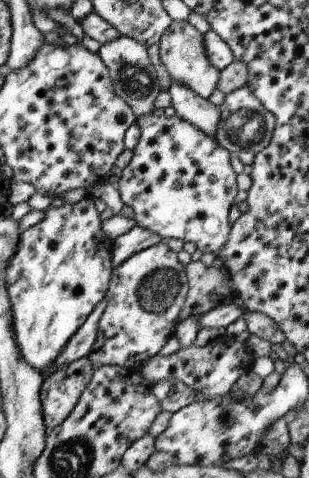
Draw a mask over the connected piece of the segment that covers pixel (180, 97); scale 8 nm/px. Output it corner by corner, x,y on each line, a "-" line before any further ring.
172,82
169,92
176,115
214,138
220,121
220,107
181,83

